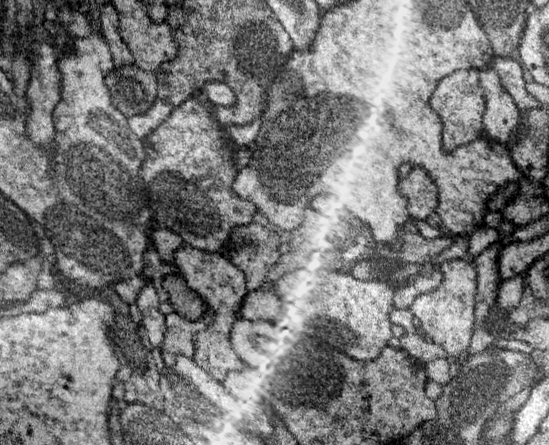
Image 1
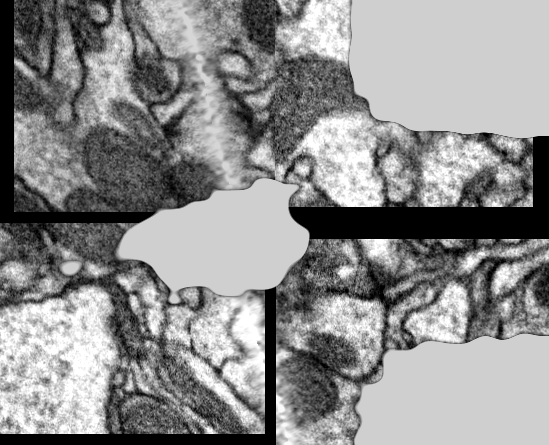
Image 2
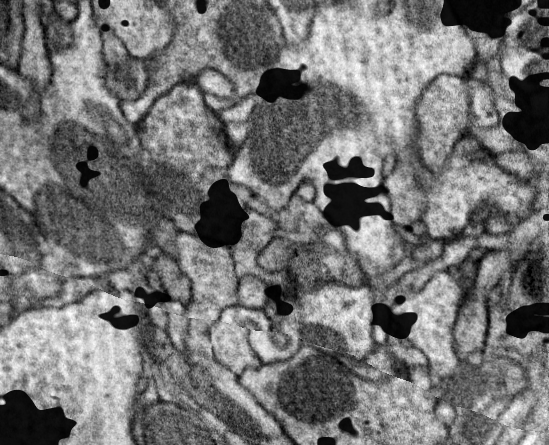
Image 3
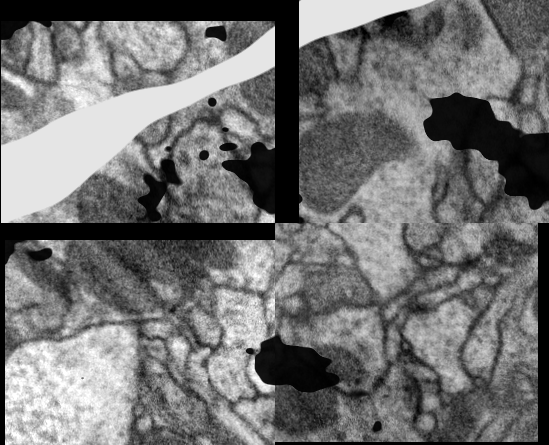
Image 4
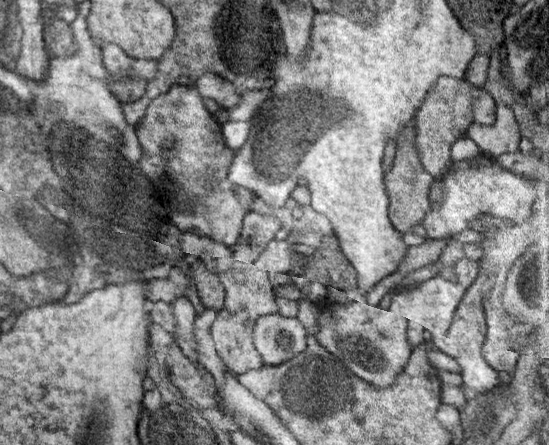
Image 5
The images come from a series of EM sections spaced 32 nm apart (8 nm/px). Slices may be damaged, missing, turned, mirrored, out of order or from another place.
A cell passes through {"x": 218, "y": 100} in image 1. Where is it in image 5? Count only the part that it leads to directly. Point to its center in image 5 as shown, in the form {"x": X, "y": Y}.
{"x": 211, "y": 86}

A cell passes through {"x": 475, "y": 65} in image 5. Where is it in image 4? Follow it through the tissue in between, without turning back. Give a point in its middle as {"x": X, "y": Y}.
{"x": 526, "y": 94}

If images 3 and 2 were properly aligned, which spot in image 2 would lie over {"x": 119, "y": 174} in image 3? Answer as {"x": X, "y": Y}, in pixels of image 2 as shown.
{"x": 151, "y": 178}

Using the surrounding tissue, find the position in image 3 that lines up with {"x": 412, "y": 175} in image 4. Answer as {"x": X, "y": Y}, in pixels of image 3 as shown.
{"x": 362, "y": 144}

